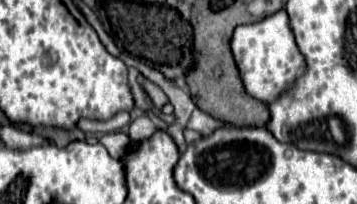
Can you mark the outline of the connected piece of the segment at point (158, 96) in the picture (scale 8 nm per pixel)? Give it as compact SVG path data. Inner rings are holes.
M139 76L139 84L143 86L143 90L147 92L147 96L151 98L151 102L157 106L157 108L161 108L165 102L167 102L167 96L165 96L165 92L157 86L157 84L153 84L151 80L147 80L147 78L143 78L143 76Z

